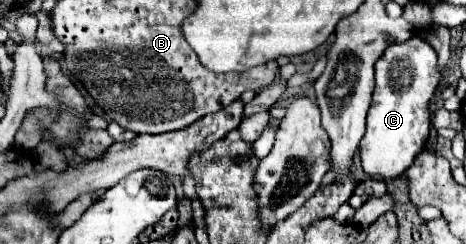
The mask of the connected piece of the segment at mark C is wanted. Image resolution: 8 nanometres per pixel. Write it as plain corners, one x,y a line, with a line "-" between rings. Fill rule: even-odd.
414,34
414,38
408,38
402,44
390,42
390,46
386,46
382,58
376,62
376,88
372,92
372,106
368,110
366,136
360,142
360,160
362,160
362,168
366,174
378,176
380,180
398,178
414,162
416,154
420,154
424,150
424,144
426,144
428,132
430,132
428,104
430,104
438,84
440,84
440,78
442,78
442,70
438,66
436,50
428,44
428,40
425,40
422,35
-
396,60
402,60
406,66
412,68
412,84
394,84
392,68
394,68

